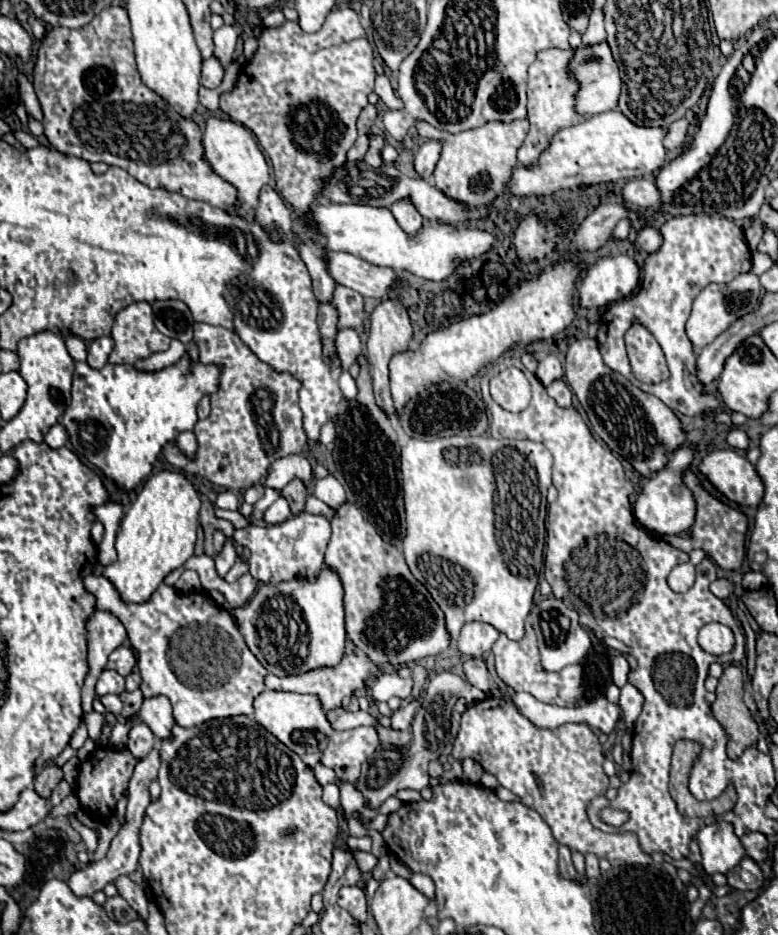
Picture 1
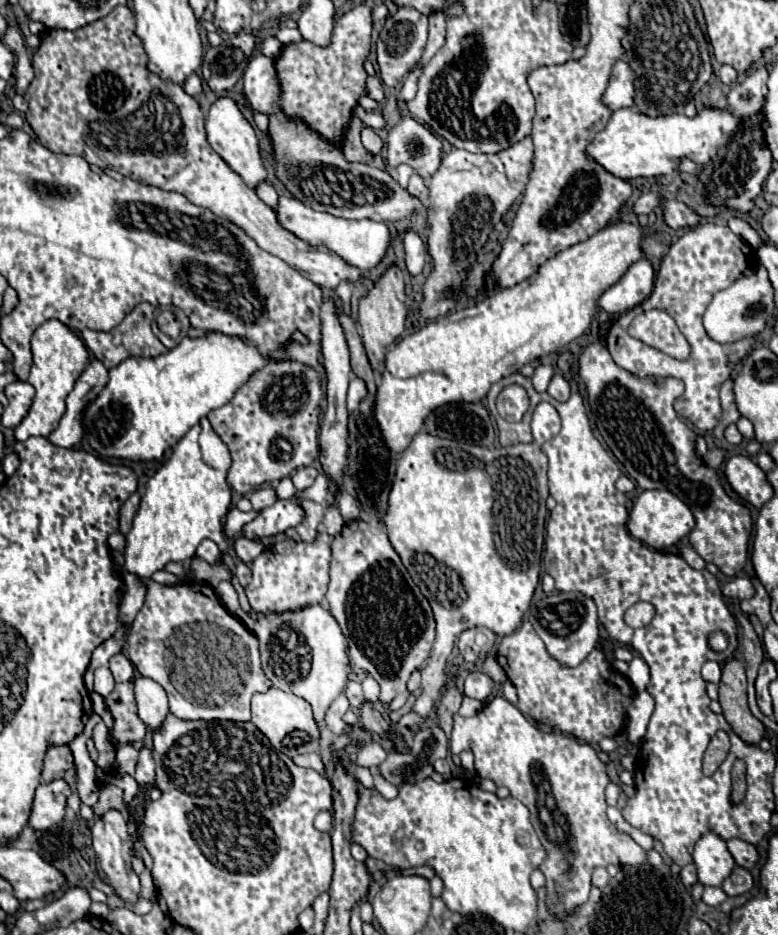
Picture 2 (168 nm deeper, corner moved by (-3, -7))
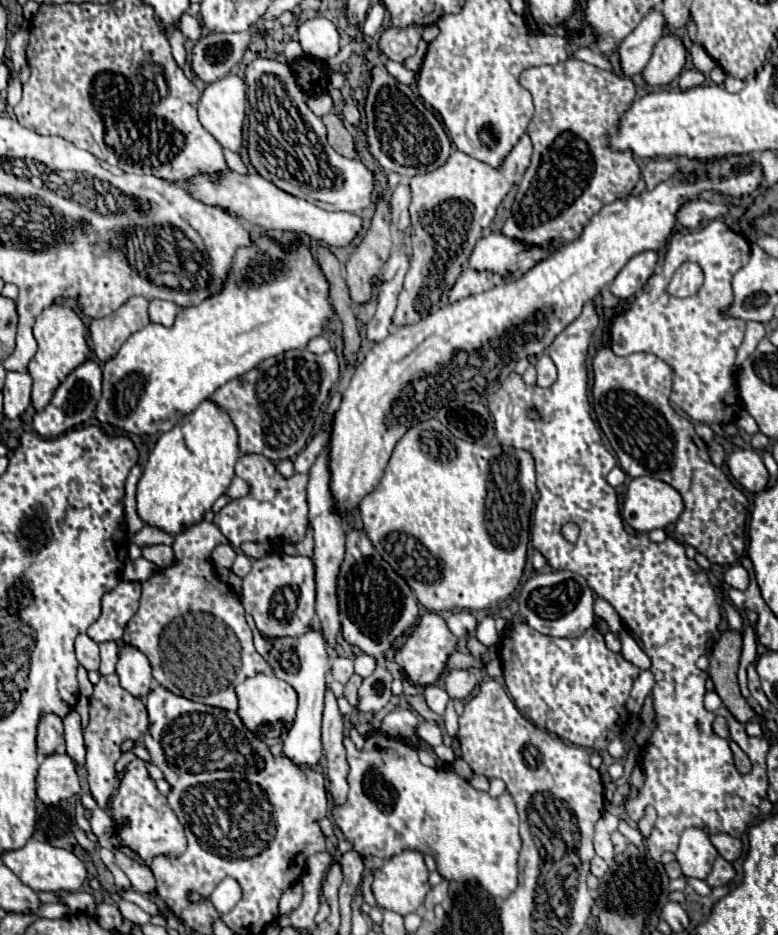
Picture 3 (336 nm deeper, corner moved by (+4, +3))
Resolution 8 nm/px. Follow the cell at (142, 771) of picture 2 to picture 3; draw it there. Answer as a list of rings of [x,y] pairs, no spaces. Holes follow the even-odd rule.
[[[135,757],[121,775],[121,785],[117,797],[111,801],[113,819],[125,817],[127,825],[119,829],[119,837],[125,845],[129,845],[135,853],[139,853],[145,861],[157,855],[179,855],[185,851],[185,833],[175,817],[175,813],[167,807],[165,797],[155,789],[153,779],[149,777],[143,759]]]

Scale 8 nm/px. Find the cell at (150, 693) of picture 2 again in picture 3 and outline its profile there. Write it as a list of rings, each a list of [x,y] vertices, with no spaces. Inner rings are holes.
[[[121,643],[117,675],[121,679],[121,687],[133,697],[145,699],[153,689],[153,675],[147,657],[139,649],[133,649],[125,643]]]

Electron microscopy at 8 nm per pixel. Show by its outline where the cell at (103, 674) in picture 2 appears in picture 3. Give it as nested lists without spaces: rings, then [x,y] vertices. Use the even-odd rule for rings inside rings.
[[[79,635],[77,637],[77,641],[75,641],[75,653],[77,653],[77,661],[87,671],[97,671],[99,669],[99,647],[87,635]]]

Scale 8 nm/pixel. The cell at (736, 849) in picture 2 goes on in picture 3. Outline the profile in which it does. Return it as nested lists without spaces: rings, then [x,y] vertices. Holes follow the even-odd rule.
[[[717,833],[711,837],[711,841],[717,847],[719,855],[725,857],[727,861],[735,861],[741,855],[741,841],[737,837],[731,837],[727,833]]]

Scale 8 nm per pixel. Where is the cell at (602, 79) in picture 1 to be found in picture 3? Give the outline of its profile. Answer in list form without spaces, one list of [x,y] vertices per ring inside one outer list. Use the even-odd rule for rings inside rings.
[[[653,11],[623,41],[619,49],[619,67],[623,75],[631,77],[641,73],[641,69],[647,65],[651,57],[651,49],[657,43],[657,37],[663,35],[663,29],[665,29],[663,15],[659,11]]]

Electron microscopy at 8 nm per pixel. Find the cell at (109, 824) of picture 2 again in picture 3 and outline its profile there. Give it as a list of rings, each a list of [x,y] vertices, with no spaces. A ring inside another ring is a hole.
[[[117,673],[113,675],[101,675],[99,683],[93,691],[93,701],[89,705],[91,721],[87,729],[83,731],[85,737],[85,749],[87,749],[87,779],[91,787],[91,795],[97,801],[99,809],[107,809],[111,803],[111,797],[117,793],[119,777],[115,773],[115,763],[121,757],[121,743],[125,739],[141,739],[141,735],[147,731],[147,709],[141,703],[141,699],[133,697],[119,685]]]

